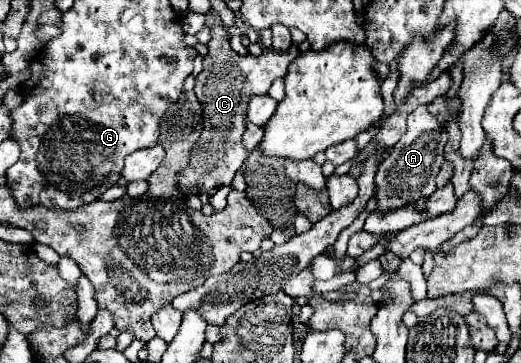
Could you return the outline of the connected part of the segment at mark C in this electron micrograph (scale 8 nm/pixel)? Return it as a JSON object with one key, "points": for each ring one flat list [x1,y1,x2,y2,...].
{"points":[[210,26,210,42,208,54,204,56,204,70,196,76,194,94,202,104,202,122,204,130,200,134,198,146,192,150,192,160,186,170,176,174,178,194,202,194,220,186,228,186,236,174,236,170,246,160,246,148,242,144,242,136,246,132,246,110,252,96,266,94,270,84,276,78,284,78,288,72,288,64,296,58,296,52,276,54,266,52,262,56,240,56,230,48,230,38,224,26]]}

